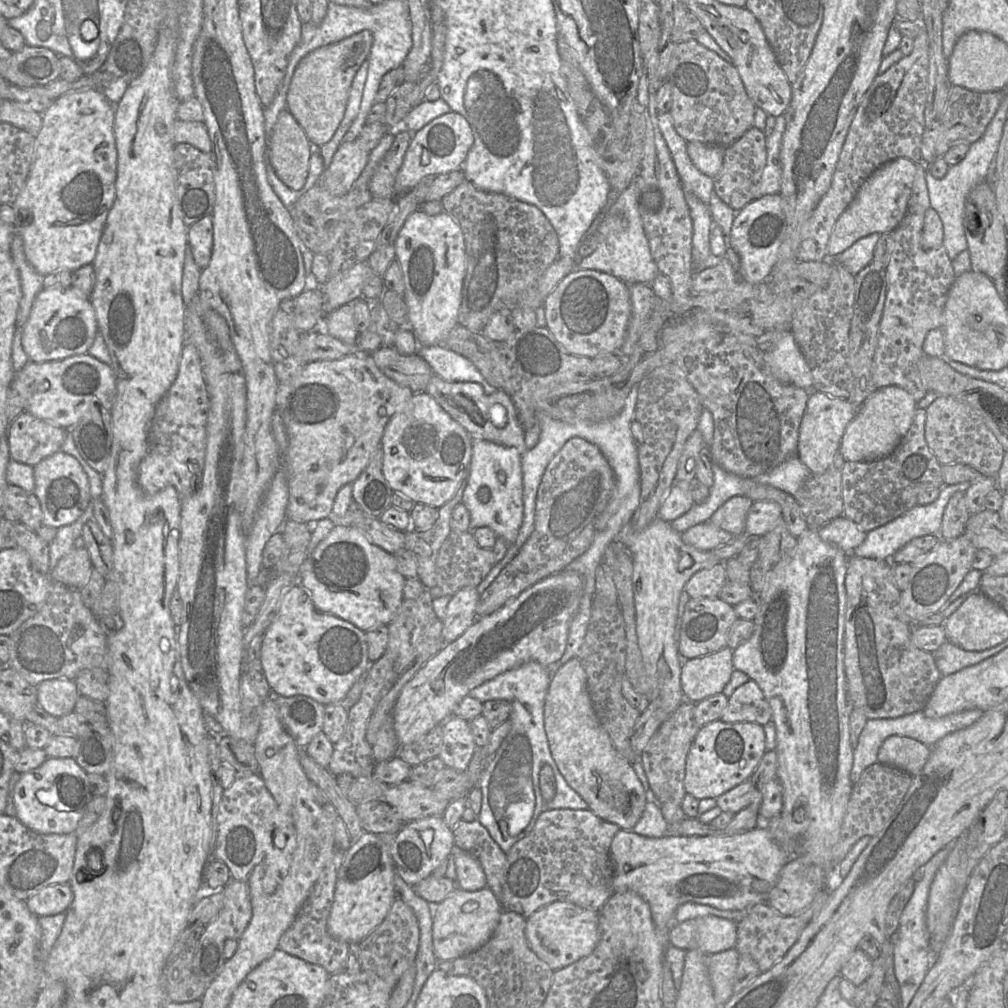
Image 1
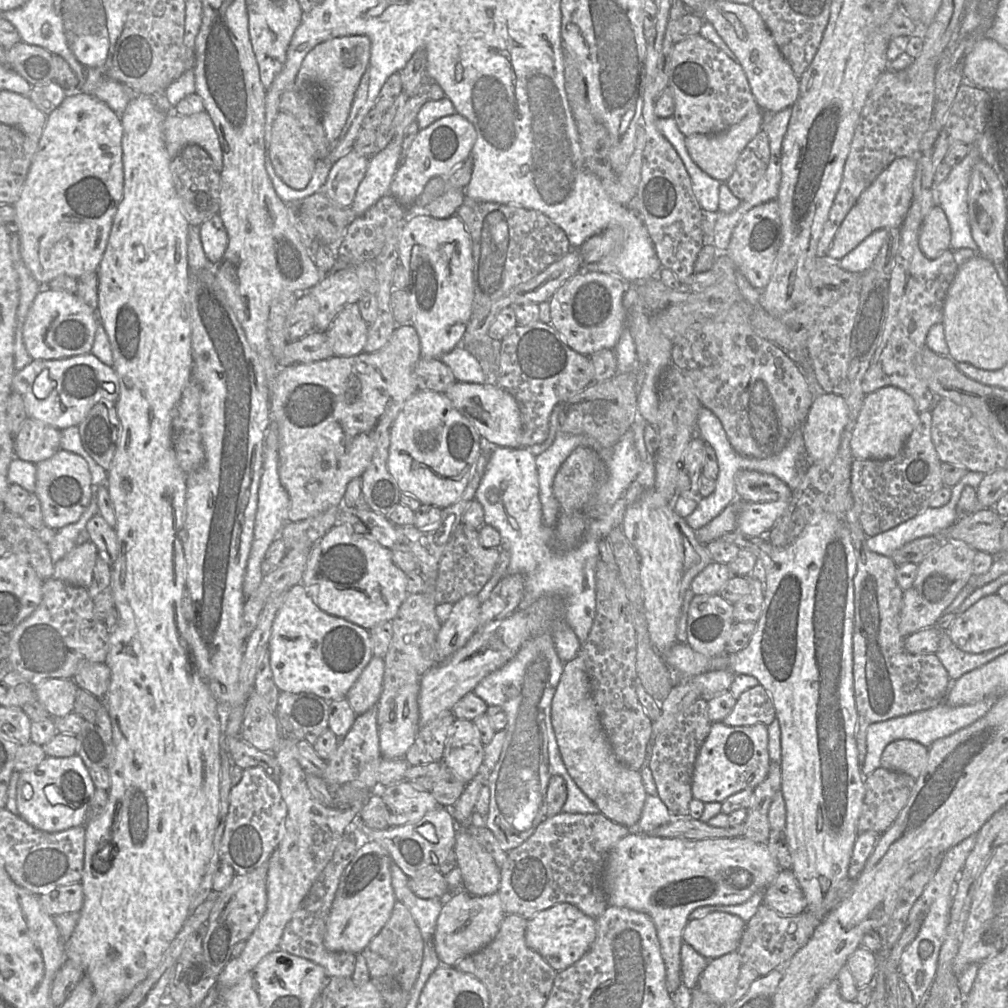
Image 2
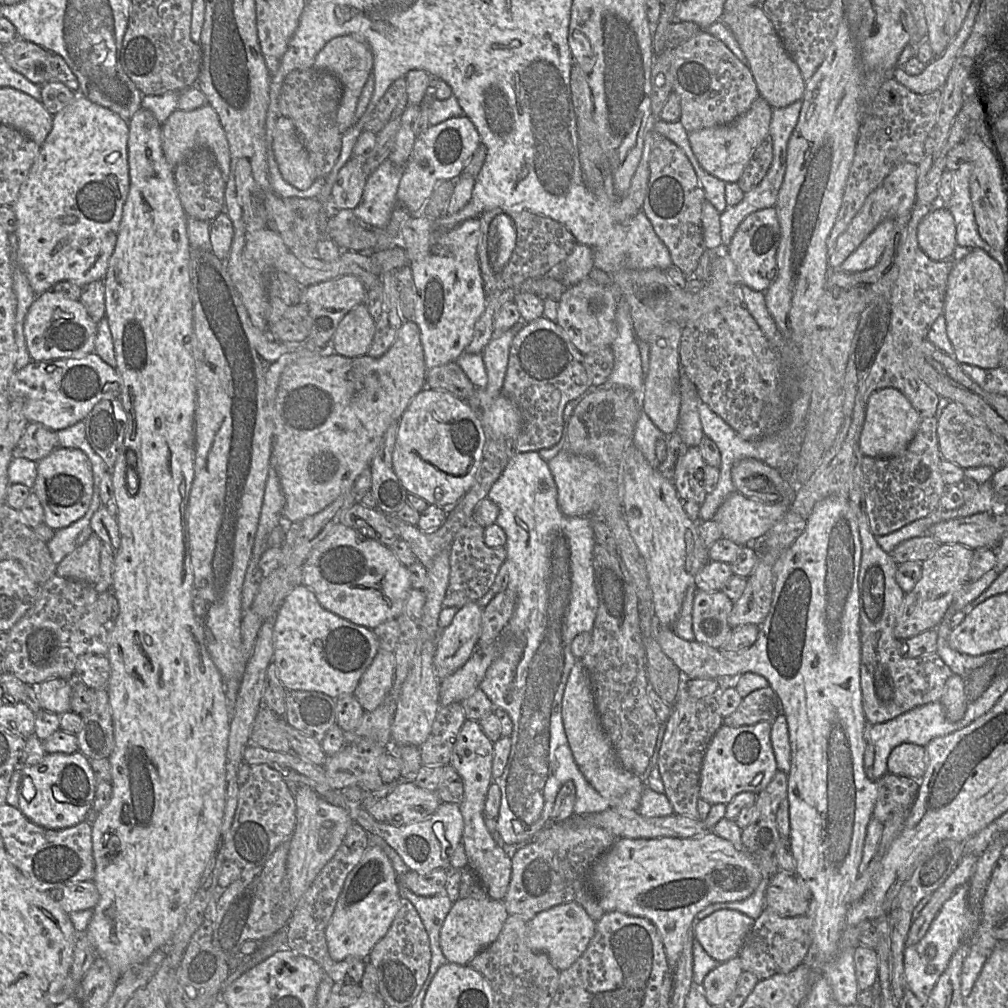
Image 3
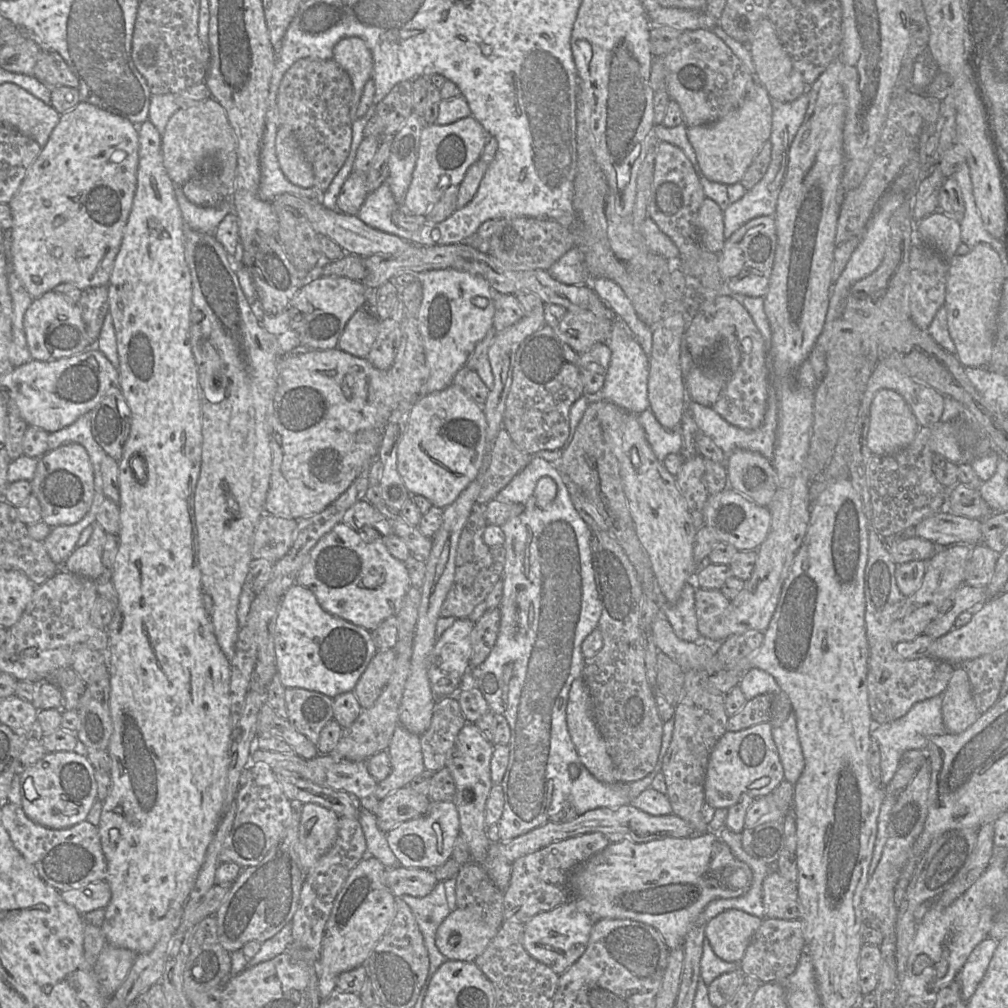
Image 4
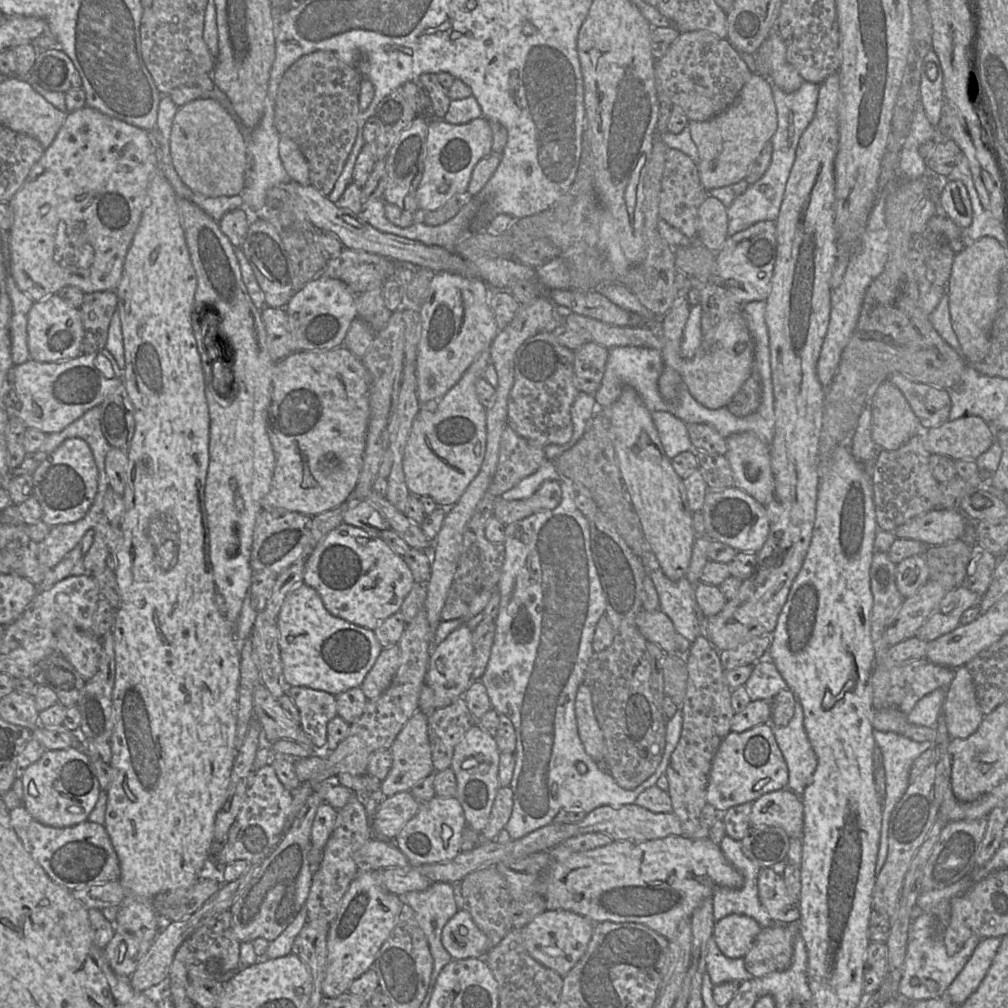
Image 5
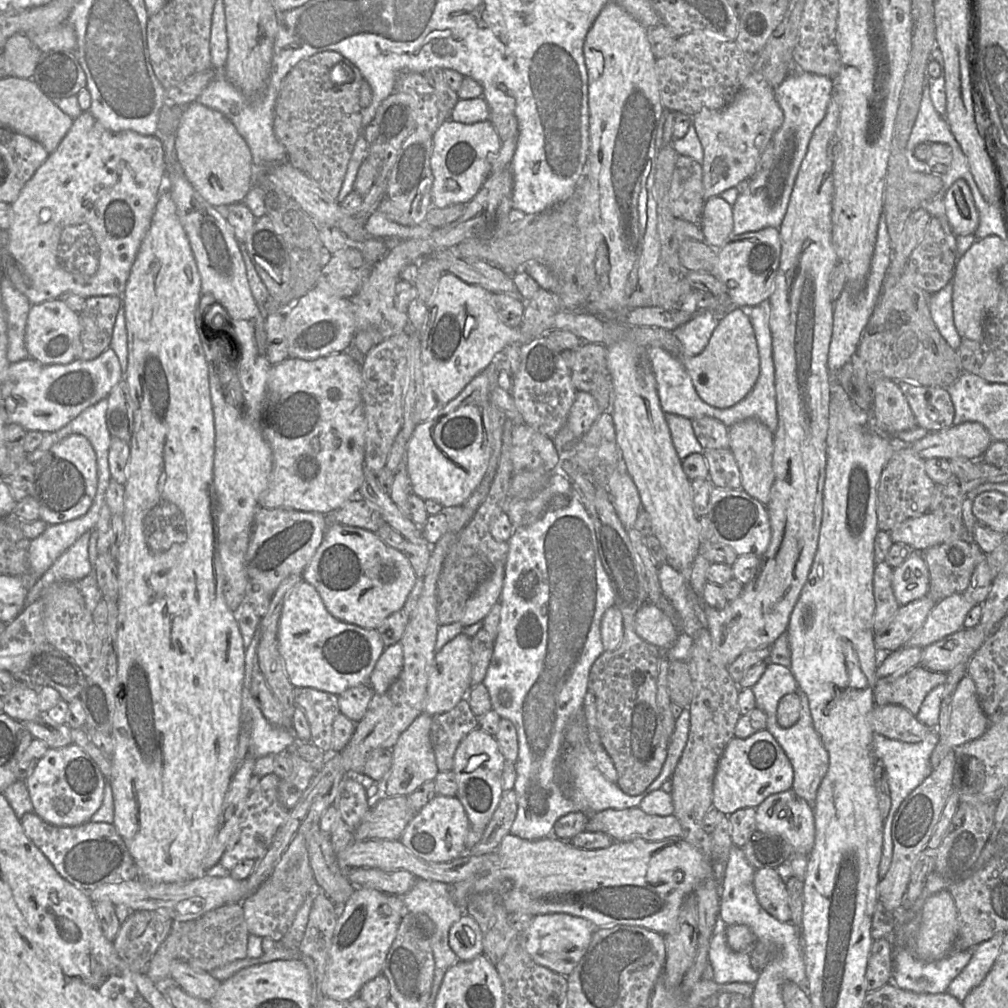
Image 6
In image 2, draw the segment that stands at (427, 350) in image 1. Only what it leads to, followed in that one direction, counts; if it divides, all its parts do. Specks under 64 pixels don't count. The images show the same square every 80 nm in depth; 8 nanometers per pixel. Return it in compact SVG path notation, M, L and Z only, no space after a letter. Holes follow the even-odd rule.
M461 345L444 354L440 360L451 369L457 381L490 385L480 362Z

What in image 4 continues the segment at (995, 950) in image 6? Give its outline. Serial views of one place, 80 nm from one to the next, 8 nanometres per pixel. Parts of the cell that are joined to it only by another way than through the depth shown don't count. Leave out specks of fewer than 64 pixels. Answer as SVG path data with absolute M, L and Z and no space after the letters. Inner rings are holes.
M991 937L982 940L960 970L957 979L960 983L960 996L964 1002L971 998L983 979L997 945L998 941Z

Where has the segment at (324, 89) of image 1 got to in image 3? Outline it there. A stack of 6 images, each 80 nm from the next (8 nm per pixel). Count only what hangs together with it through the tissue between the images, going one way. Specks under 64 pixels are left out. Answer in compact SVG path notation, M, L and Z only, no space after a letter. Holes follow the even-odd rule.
M352 35L337 36L327 42L319 51L313 67L333 73L342 85L343 95L336 121L340 132L344 133L352 124L361 91L368 76L372 73L373 55L371 49L362 38Z

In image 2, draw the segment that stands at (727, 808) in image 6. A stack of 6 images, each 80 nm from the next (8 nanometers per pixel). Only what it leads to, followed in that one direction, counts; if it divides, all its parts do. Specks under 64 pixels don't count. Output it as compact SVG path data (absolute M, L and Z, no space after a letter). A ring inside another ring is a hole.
M713 722L699 749L692 777L692 795L704 803L720 802L741 790L754 789L767 776L771 759L768 753L767 726L729 726Z

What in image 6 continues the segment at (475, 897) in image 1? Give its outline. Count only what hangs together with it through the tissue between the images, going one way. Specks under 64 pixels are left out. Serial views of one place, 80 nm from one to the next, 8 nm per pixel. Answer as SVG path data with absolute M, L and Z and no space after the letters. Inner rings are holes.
M463 915L451 926L448 943L459 961L470 961L483 953L481 930L469 915Z

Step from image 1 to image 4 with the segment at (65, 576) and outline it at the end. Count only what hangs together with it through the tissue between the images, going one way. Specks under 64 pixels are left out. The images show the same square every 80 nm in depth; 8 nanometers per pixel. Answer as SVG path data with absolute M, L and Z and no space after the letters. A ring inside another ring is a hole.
M96 522L92 526L93 533L88 542L76 547L61 568L94 581L102 574L102 554L107 533Z

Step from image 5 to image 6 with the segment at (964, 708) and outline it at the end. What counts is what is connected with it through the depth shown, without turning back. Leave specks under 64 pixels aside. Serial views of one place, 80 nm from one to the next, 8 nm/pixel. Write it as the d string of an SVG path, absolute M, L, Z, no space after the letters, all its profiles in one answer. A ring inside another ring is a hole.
M967 674L958 683L951 700L947 746L952 750L981 737L991 719L983 712L973 679Z

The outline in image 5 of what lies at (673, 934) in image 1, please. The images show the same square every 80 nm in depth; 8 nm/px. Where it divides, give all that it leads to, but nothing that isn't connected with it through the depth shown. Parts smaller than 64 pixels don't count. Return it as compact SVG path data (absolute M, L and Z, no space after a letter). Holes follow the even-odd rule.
M730 914L715 922L712 938L724 956L737 959L749 952L761 930L755 919Z

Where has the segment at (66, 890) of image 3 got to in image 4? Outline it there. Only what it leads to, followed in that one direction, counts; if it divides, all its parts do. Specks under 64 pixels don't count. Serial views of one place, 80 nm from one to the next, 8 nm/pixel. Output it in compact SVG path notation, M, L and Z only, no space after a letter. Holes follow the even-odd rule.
M106 881L92 882L60 894L61 898L81 915L97 909L105 909L111 899L110 887Z

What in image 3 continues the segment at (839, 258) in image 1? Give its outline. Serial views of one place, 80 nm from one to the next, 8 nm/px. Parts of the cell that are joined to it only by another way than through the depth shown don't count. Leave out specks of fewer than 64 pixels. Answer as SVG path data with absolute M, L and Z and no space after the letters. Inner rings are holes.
M893 219L878 224L839 269L846 272L861 272L874 267L883 254L893 226Z

